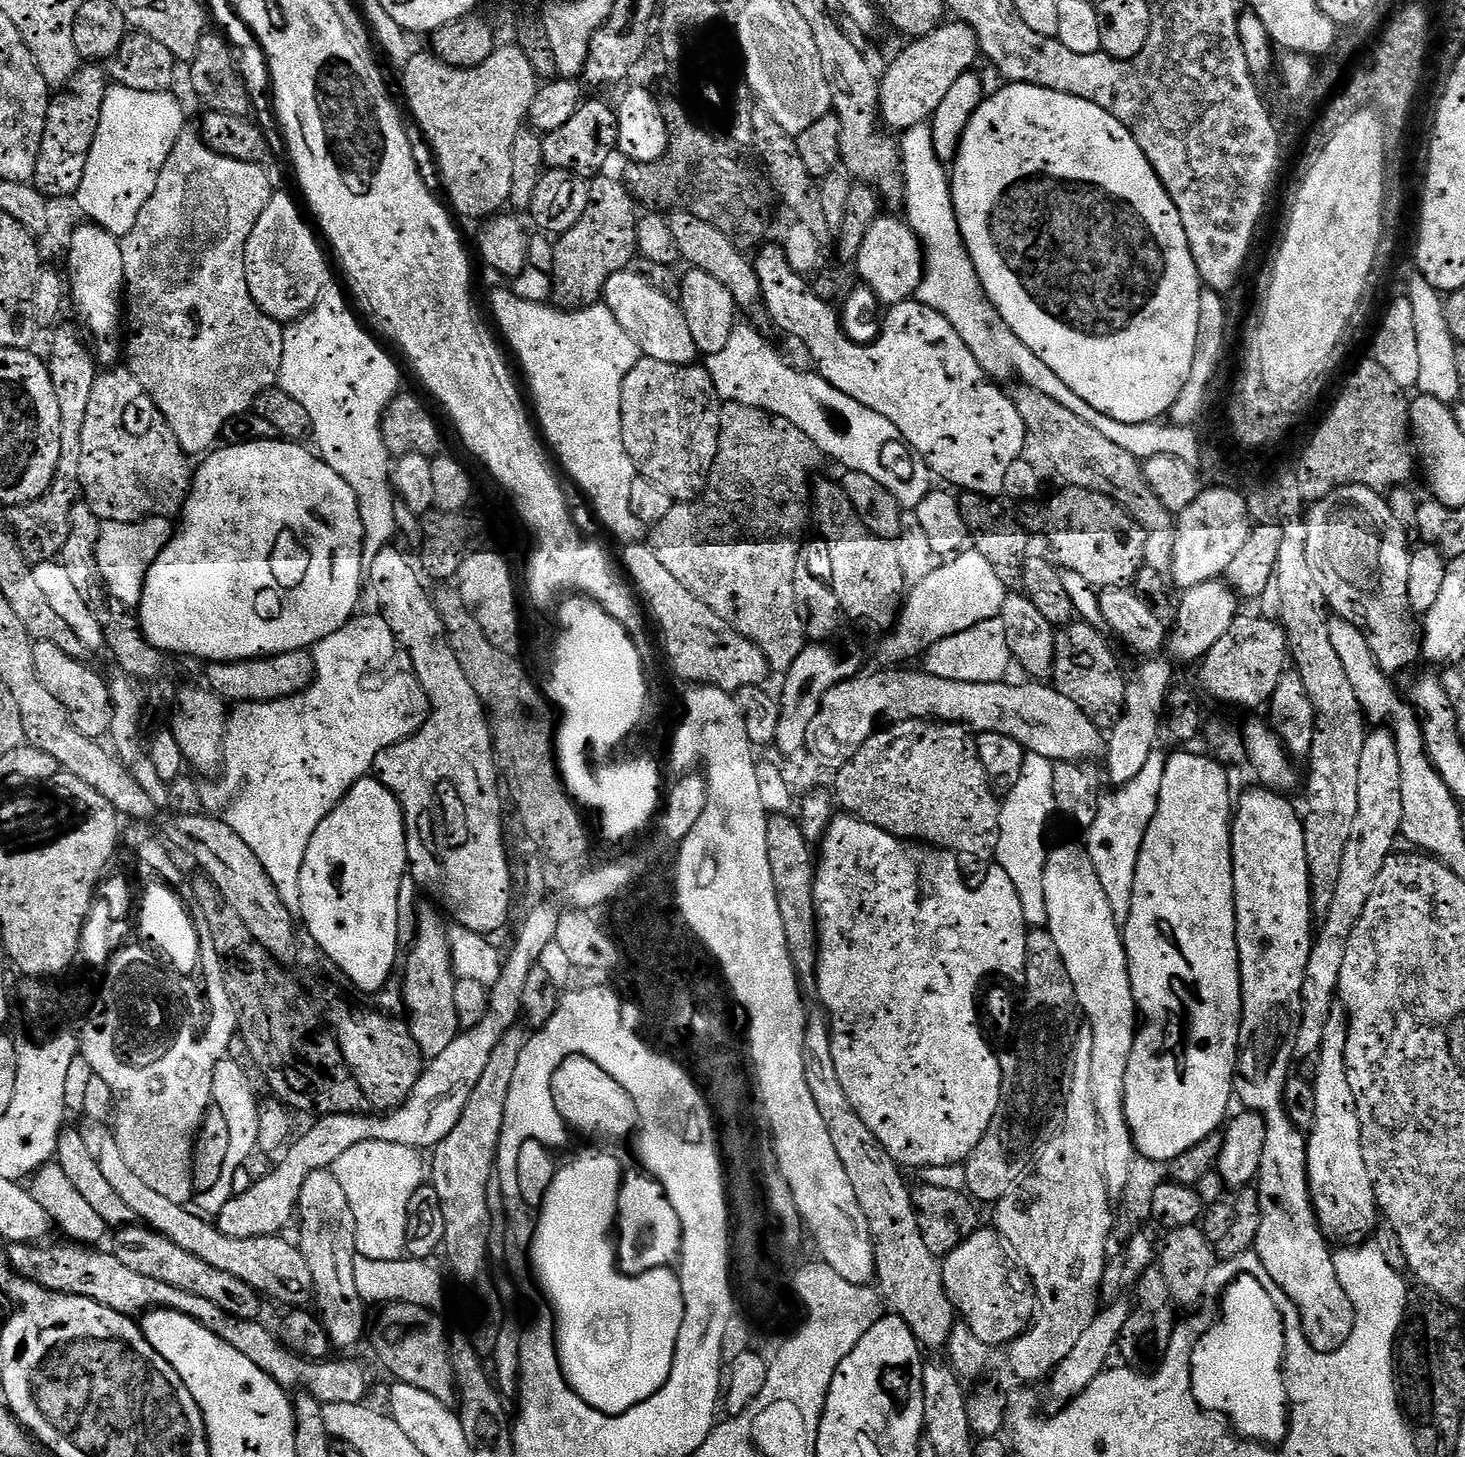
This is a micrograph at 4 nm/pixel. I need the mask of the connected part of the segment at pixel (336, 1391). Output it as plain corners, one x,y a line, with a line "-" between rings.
63,1243
52,1244
49,1248
40,1248
44,1246
36,1244
13,1244
8,1250
11,1267
24,1279
35,1280
52,1292
90,1298
102,1306
110,1306
110,1310
118,1310
123,1316
135,1317
154,1308
169,1308
186,1314
206,1326
206,1330
218,1334
222,1342
234,1346
238,1354
250,1358
250,1362
254,1362
254,1366
262,1370
262,1374
270,1374
270,1378
274,1378
274,1382
278,1382
278,1386
289,1393
296,1394
303,1390
323,1405
334,1402
359,1404
365,1399
364,1395
368,1392
368,1372
362,1365
355,1364
352,1360
336,1360
333,1364
309,1360
291,1352
280,1341
279,1335
273,1329
271,1332
260,1320
243,1320
232,1316
222,1310
222,1306
214,1306
214,1302
198,1298
198,1294
178,1290
178,1286
166,1286
166,1282
158,1282
156,1278
146,1278
130,1270
130,1266
118,1262
111,1251
98,1252
102,1250
82,1243

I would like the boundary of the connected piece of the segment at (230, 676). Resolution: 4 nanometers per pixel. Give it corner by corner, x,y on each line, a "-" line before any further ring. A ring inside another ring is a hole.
311,651
287,652
281,656
265,656
259,660
243,660
237,664
208,664
207,687
221,696
229,705
247,704
261,700
281,700
287,696
299,696
306,691
316,678
316,661

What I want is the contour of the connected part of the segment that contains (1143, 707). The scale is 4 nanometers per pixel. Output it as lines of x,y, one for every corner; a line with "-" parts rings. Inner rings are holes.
1152,658
1140,668
1140,674
1136,681
1128,684
1128,689
1124,695
1124,711
1120,713
1118,719
1111,725
1112,736
1106,740
1106,761
1108,760
1108,772
1106,768
1106,776
1113,780
1113,785
1119,786
1130,782
1134,778
1138,778
1138,774
1142,771
1142,766
1146,766
1146,758
1150,758
1150,754
1157,751
1158,744
1156,739
1160,736
1160,715
1163,717
1166,712
1166,701
1170,691
1168,679
1172,676
1172,668
1166,661
1160,660
1164,658

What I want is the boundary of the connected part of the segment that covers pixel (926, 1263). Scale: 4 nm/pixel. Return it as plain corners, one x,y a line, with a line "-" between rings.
818,1006
808,1014
804,1065
806,1086
810,1086
814,1103
826,1121
826,1130
830,1130
830,1139
834,1141
834,1150
850,1177
850,1186
854,1186
854,1194
858,1194
858,1206
862,1206
862,1214
866,1214
866,1222
870,1222
876,1247
875,1283
885,1305
906,1321
917,1342
925,1349
947,1349
958,1317
956,1307
944,1289
941,1261
926,1250
916,1208
912,1205
913,1189
904,1181
901,1165
892,1160
878,1138
866,1130
866,1122
858,1118
854,1106
850,1106
850,1098
846,1098
846,1090
842,1090
842,1081
838,1079
838,1070
834,1066
830,1022

